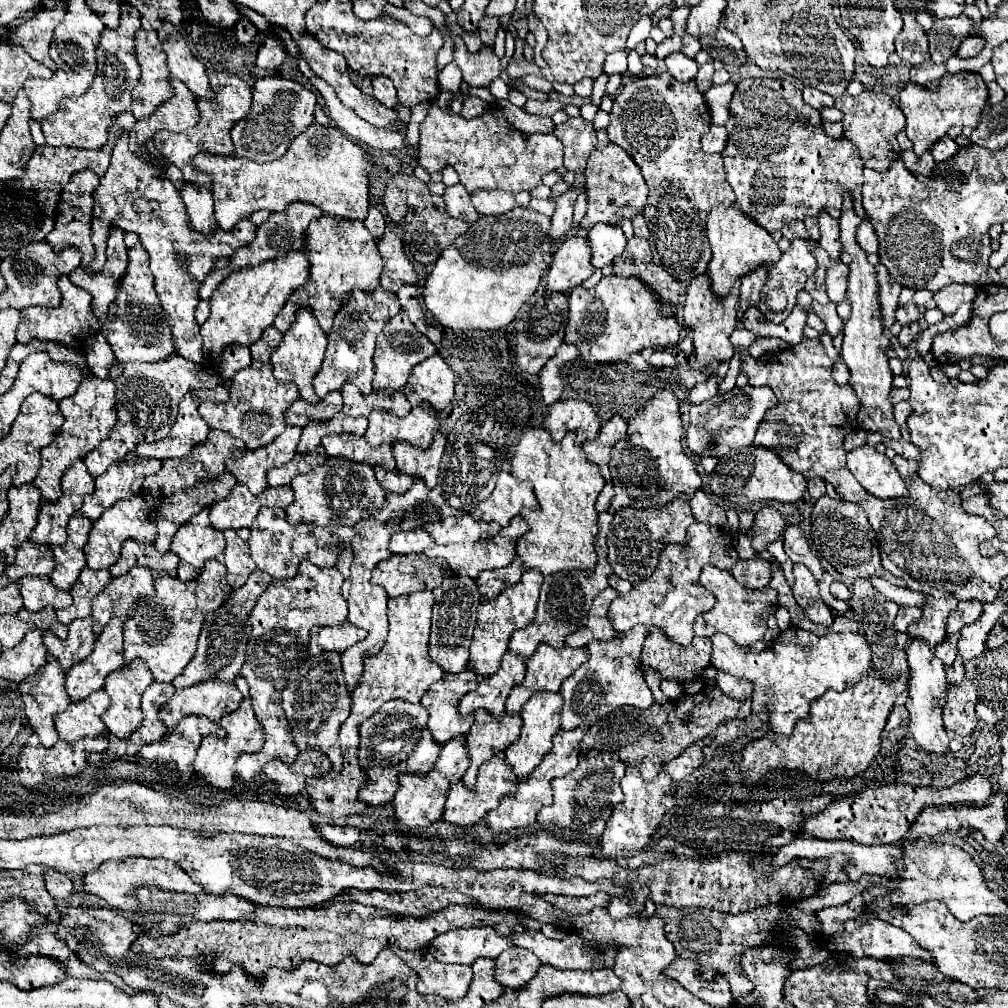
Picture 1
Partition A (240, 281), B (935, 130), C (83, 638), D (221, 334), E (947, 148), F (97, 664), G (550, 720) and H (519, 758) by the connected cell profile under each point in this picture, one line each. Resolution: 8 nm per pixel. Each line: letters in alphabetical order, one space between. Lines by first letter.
A D
B
C
E
F
G H

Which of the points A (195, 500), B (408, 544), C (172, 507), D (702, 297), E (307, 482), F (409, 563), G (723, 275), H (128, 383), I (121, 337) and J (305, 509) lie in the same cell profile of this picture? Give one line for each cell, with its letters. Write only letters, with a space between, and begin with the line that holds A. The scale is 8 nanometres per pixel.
A C
B
D
E J
F
G
H
I

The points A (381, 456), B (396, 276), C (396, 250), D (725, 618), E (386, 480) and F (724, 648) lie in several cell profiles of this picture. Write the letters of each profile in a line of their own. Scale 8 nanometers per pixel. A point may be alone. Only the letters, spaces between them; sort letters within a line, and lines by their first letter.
A
B C
D
E
F

